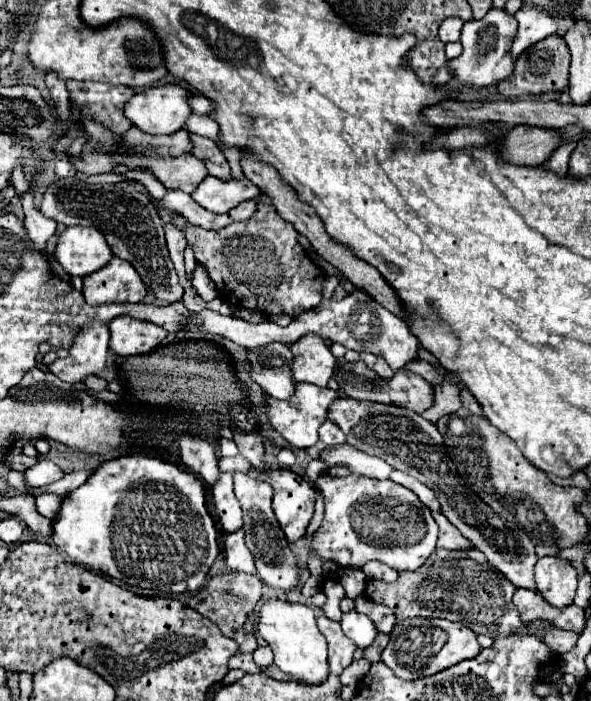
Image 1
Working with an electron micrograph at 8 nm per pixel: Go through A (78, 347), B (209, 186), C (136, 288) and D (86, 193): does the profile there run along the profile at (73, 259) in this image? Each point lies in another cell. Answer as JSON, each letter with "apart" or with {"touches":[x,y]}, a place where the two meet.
{"A":"apart","B":"apart","C":{"touches":[97,269]},"D":{"touches":[98,231]}}

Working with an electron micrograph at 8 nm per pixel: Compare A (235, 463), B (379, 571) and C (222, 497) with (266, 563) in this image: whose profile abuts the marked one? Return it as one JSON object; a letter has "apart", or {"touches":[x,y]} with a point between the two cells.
{"A":{"touches":[241,472]},"B":"apart","C":{"touches":[237,500]}}

